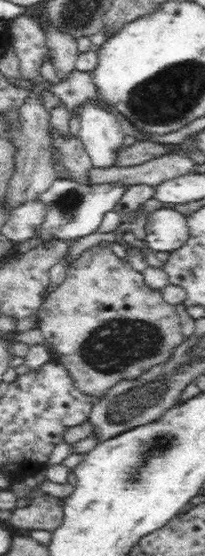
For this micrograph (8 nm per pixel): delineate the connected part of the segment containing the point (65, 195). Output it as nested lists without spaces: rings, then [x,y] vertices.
[[[68,180],[55,181],[51,188],[39,195],[39,199],[49,203],[49,216],[37,236],[43,236],[45,241],[48,241],[51,237],[77,239],[95,232],[104,214],[113,210],[115,203],[122,197],[124,188],[125,186],[111,186],[110,184],[89,186]]]

